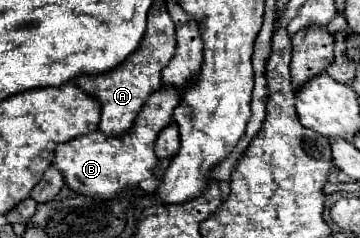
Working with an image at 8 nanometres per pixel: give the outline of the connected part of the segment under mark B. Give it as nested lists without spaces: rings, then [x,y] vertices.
[[[161,87],[157,95],[147,99],[145,109],[139,113],[135,125],[131,127],[133,131],[117,139],[107,139],[107,135],[95,131],[85,137],[73,139],[73,143],[63,143],[55,149],[53,167],[63,173],[65,185],[79,195],[115,199],[123,191],[139,187],[141,181],[155,177],[155,173],[161,169],[161,161],[155,155],[155,141],[161,129],[173,121],[173,109],[177,107],[177,103],[179,93],[173,87]]]

